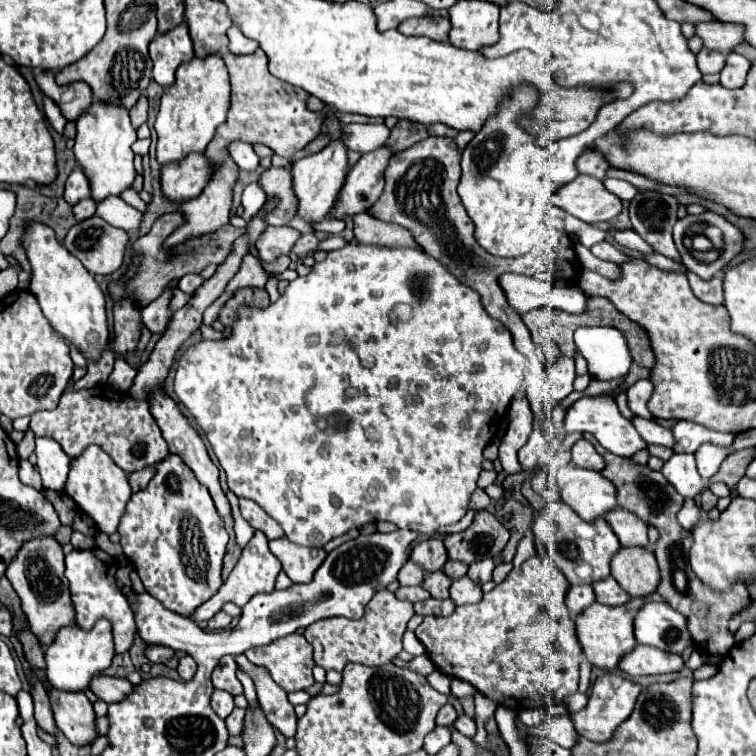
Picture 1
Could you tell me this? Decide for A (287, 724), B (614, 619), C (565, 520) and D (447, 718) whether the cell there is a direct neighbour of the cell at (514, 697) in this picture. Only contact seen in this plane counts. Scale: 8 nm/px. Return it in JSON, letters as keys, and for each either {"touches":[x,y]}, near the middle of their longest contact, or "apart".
{"A":"apart","B":{"touches":[577,637]},"C":{"touches":[555,566]},"D":"apart"}

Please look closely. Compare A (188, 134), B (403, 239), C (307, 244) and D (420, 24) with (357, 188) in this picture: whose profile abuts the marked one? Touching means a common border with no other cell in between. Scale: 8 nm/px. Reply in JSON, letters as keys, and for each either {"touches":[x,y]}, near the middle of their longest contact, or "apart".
{"A":"apart","B":{"touches":[359,213]},"C":"apart","D":"apart"}

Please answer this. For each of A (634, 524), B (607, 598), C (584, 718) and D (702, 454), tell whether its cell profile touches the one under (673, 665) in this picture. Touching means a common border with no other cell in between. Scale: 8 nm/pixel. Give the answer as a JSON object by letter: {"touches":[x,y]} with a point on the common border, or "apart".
{"A":"apart","B":"apart","C":{"touches":[626,675]},"D":"apart"}

